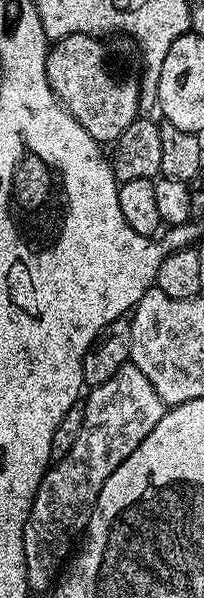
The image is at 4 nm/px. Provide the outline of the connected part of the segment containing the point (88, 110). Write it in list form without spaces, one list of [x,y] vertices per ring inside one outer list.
[[[77,32],[53,41],[46,54],[48,82],[58,95],[58,101],[103,146],[118,140],[120,134],[124,134],[124,130],[128,130],[128,126],[140,116],[139,69],[130,65],[124,49],[106,43],[110,42]]]

